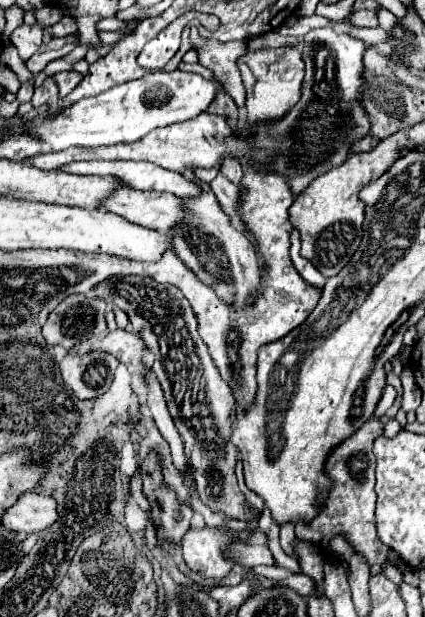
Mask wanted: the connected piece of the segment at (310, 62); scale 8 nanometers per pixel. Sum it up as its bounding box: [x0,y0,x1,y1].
[26,26,370,198]

